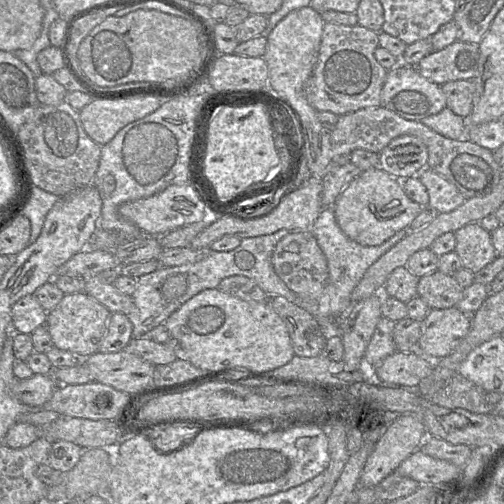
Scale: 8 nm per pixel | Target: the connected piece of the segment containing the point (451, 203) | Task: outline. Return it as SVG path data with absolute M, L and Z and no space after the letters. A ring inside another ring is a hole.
M428 167L416 176L427 189L429 195L428 205L439 213L450 212L466 200L454 184Z

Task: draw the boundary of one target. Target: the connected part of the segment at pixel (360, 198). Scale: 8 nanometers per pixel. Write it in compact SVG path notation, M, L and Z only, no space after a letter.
M375 166L362 171L342 190L334 202L333 210L337 224L348 238L363 246L377 246L400 230L409 228L412 221L422 211L422 206L405 194L402 180L391 176L379 166Z

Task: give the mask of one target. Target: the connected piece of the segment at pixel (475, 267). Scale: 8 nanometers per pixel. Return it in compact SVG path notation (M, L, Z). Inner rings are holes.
M478 222L463 226L454 234L456 238L454 251L458 254L463 268L476 273L497 257L491 232L485 230Z

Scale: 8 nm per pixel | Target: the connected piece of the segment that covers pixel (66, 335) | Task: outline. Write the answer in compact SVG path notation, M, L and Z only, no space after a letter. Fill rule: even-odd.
M85 292L65 294L62 300L47 313L46 327L54 347L71 352L83 359L98 352L107 332L110 315L110 311L104 305Z

